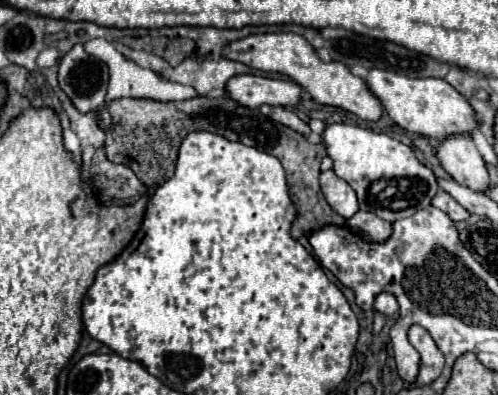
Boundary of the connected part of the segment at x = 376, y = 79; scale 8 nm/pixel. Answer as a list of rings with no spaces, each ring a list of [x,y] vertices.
[[[372,68],[368,70],[366,84],[370,92],[380,100],[390,120],[408,132],[436,136],[442,140],[450,134],[464,134],[476,128],[472,106],[462,94],[458,94],[448,82],[440,78],[408,78],[390,70]]]

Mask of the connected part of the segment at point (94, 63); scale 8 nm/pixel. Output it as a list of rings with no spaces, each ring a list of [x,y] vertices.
[[[74,46],[60,62],[60,88],[68,94],[78,112],[86,114],[104,104],[108,90],[108,70],[104,62],[86,54],[84,46]]]

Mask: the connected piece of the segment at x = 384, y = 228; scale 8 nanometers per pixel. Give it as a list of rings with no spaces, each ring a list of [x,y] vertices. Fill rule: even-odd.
[[[358,212],[358,214],[354,214],[354,218],[346,220],[346,224],[350,228],[354,228],[356,232],[360,232],[366,240],[378,242],[378,244],[386,242],[390,238],[390,234],[392,234],[392,224],[382,220],[382,218],[378,218],[376,214]]]

